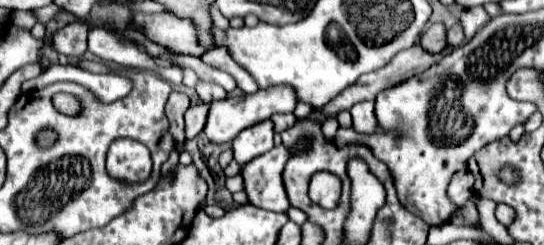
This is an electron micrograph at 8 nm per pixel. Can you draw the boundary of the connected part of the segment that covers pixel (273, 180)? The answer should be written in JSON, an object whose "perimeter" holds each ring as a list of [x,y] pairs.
{"perimeter":[[[280,145],[242,167],[240,175],[244,179],[248,203],[268,211],[286,211],[290,207],[280,179],[280,169],[284,169],[288,155],[292,155],[292,151]]]}

